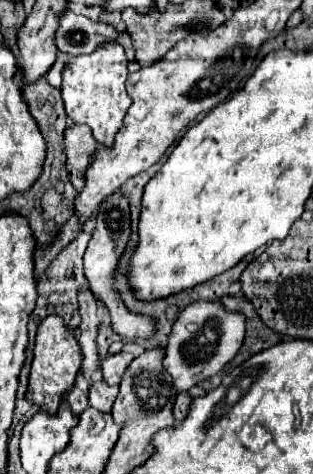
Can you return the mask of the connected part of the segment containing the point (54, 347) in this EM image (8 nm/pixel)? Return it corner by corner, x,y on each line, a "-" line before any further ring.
47,315
37,327
33,361
29,371
29,387
25,397
31,403
37,403
43,411
55,413
59,409
63,395
75,385
75,377
79,371
81,371
81,349
75,337
71,335
71,331
67,329
65,321
59,315

